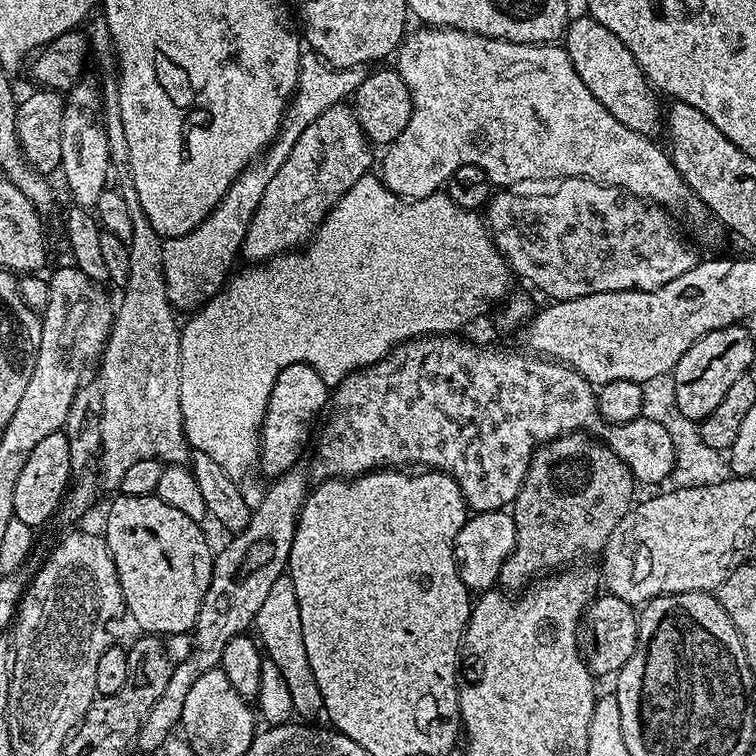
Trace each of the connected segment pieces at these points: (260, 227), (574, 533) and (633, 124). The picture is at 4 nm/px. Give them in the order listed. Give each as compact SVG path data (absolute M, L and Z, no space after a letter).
M347 103L322 110L322 114L306 126L298 142L294 142L290 158L282 162L282 170L270 178L270 186L266 186L266 194L262 194L262 202L258 202L258 210L254 210L254 218L246 230L243 259L263 262L281 252L303 249L346 190L350 190L358 178L373 171L372 151L373 145Z
M583 431L570 432L551 440L549 444L540 445L532 456L522 490L518 490L516 499L510 505L510 513L517 528L517 540L513 552L502 564L499 583L509 593L516 594L545 574L575 565L579 556L588 556L591 552L603 553L604 544L610 538L614 526L618 526L618 522L622 522L624 515L634 506L632 495L636 488L638 481L633 478L622 458L618 458L618 454L614 454L607 444Z
M581 14L569 21L562 44L586 90L590 90L590 94L594 94L594 98L598 98L598 102L602 102L602 106L606 106L606 110L622 122L622 126L649 138L655 137L659 128L661 131L661 97L644 77L634 54L626 50L625 43L613 31L606 29L592 16Z

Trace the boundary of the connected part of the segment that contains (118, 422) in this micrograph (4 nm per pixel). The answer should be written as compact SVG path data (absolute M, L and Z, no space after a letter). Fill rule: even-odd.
M124 174L118 184L118 191L122 194L122 198L126 198L126 207L130 210L130 222L134 222L134 234L128 239L128 249L130 250L130 274L128 281L122 285L124 292L120 296L120 304L115 305L114 315L112 318L112 329L108 335L108 342L104 346L102 359L99 361L100 377L98 383L102 390L102 422L100 423L100 451L98 453L98 464L100 462L99 479L112 490L119 489L122 482L122 474L126 474L126 469L134 462L142 462L143 460L159 460L161 464L183 464L187 465L190 460L190 449L188 439L184 433L184 419L182 418L182 366L180 365L180 330L181 325L176 324L177 313L174 311L171 302L168 301L166 294L166 282L164 281L164 271L162 270L162 246L164 240L154 230L154 226L150 226L150 218L146 218L146 214L142 210L142 202L138 202L138 190L134 190L134 182L131 175Z

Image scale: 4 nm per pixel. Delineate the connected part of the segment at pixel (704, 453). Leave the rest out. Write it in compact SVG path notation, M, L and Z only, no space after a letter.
M671 373L648 379L643 390L643 410L641 415L647 420L661 423L671 436L675 448L675 466L672 468L671 483L677 488L697 488L702 485L717 485L731 479L732 455L727 449L712 448L702 442L697 421L686 418L677 406L677 394Z

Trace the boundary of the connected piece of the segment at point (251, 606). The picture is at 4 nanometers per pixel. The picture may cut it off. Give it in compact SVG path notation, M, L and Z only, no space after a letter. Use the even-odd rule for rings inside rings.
M300 466L294 467L275 477L267 485L262 502L257 508L251 509L252 518L247 526L235 533L231 537L232 541L221 552L215 553L210 586L202 598L202 606L196 619L195 647L184 662L173 667L170 683L166 686L166 690L162 690L162 698L158 698L154 710L150 710L146 722L140 728L140 733L136 735L135 747L137 749L141 748L144 752L156 753L163 749L164 743L175 733L172 731L177 731L182 718L182 706L186 703L186 698L193 688L194 682L198 682L198 678L202 678L202 674L220 667L222 650L226 646L226 642L230 642L232 636L245 635L255 625L258 610L261 608L262 602L266 602L266 594L270 594L274 582L278 582L278 578L285 575L290 558L290 546L294 542L294 534L296 533L296 524L300 520L300 511L305 500L308 499L310 491L309 473L305 469L303 472L302 468Z

